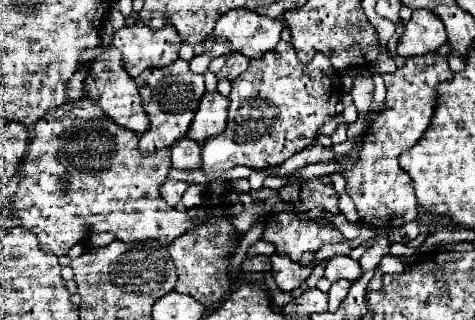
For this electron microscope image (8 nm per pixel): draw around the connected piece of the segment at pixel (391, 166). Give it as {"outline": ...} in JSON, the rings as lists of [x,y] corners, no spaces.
{"outline":[[[440,54],[406,58],[404,68],[392,74],[384,74],[388,90],[386,110],[364,132],[360,160],[354,164],[352,170],[344,172],[348,182],[346,192],[354,200],[360,222],[364,226],[372,226],[376,230],[392,230],[416,220],[418,202],[414,196],[414,186],[410,176],[398,166],[398,158],[404,150],[410,150],[430,126],[436,104],[436,84],[450,80],[452,76],[454,72],[448,68],[446,56]]]}

